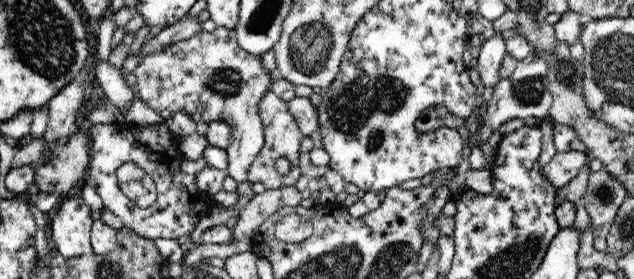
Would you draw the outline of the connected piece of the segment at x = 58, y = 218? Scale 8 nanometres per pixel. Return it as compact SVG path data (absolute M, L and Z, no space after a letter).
M82 197L64 199L56 216L50 221L51 238L66 259L93 253L91 228L94 220L90 217L91 212Z

